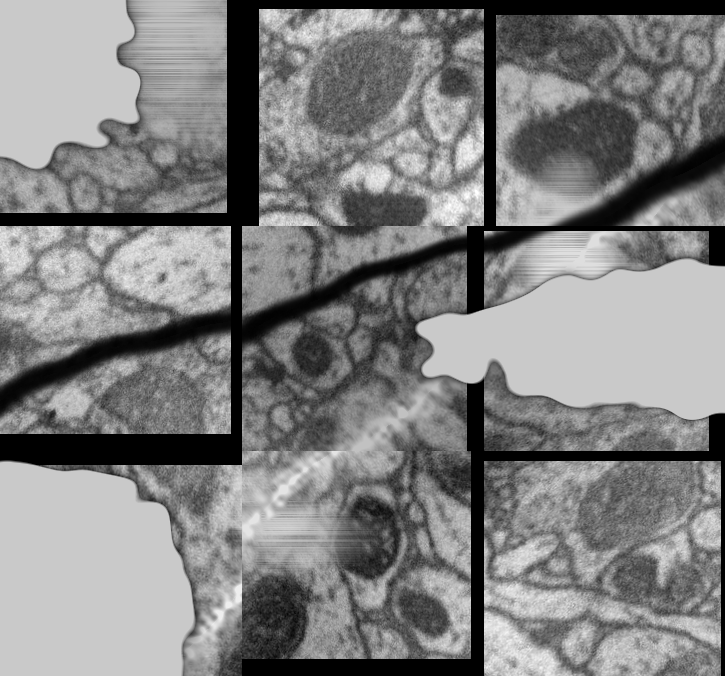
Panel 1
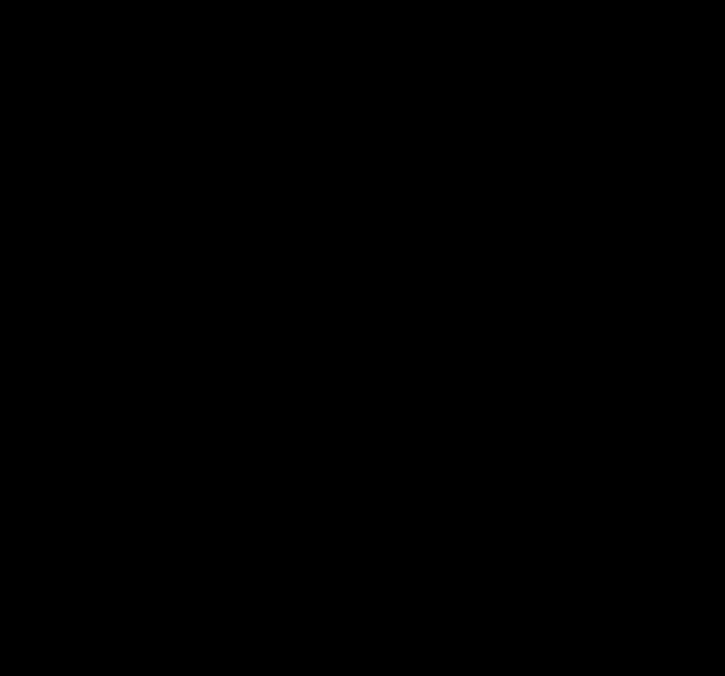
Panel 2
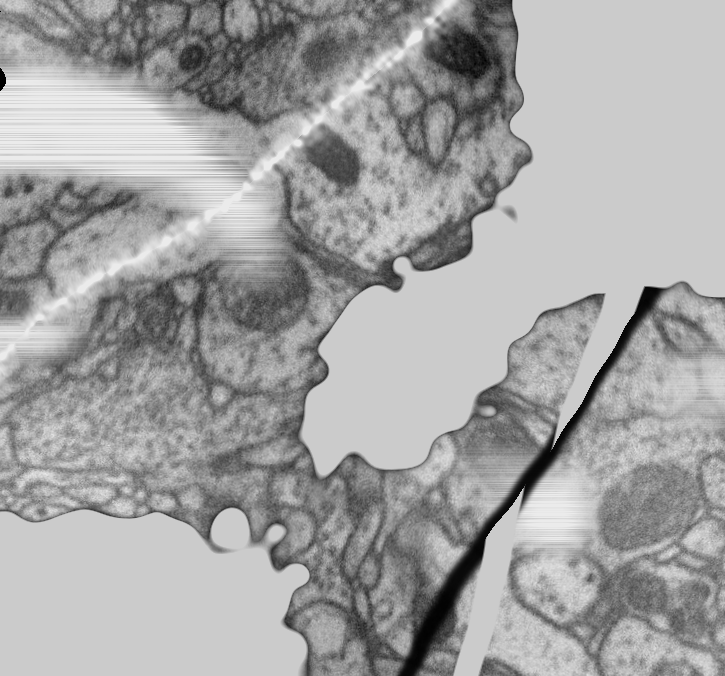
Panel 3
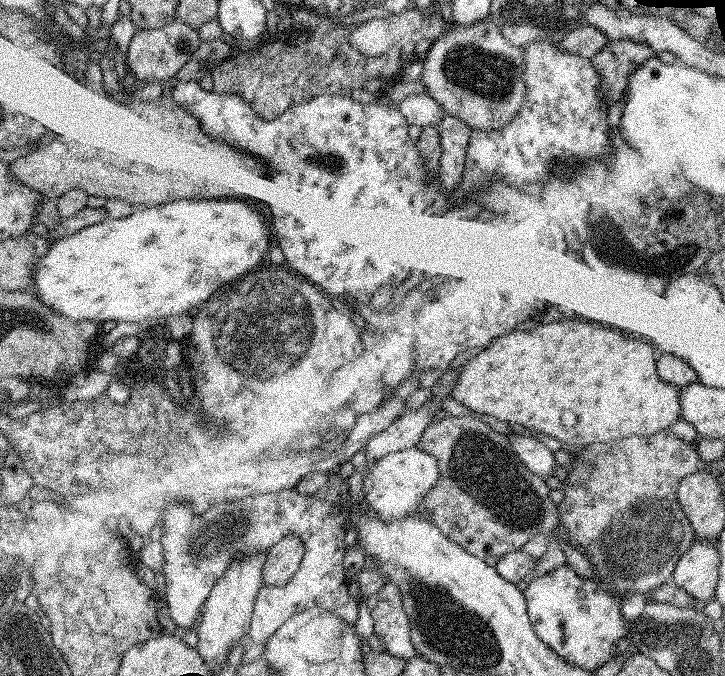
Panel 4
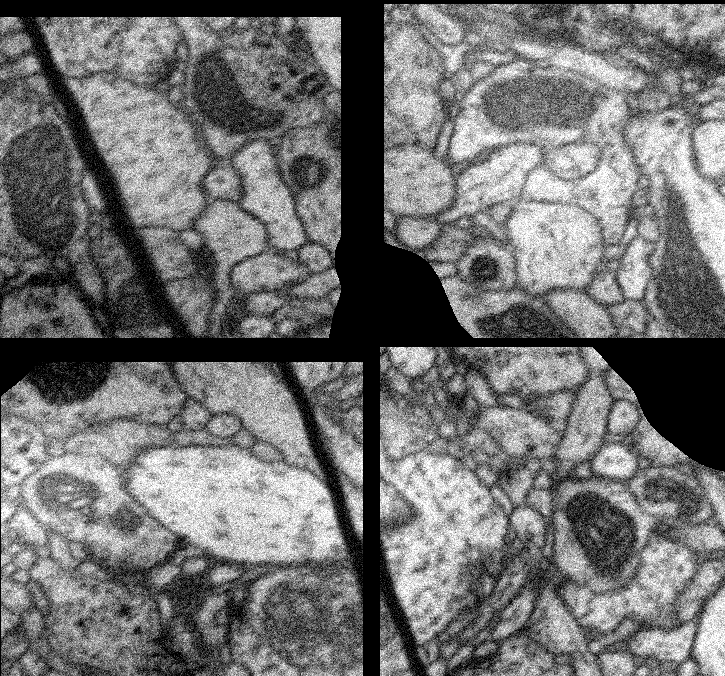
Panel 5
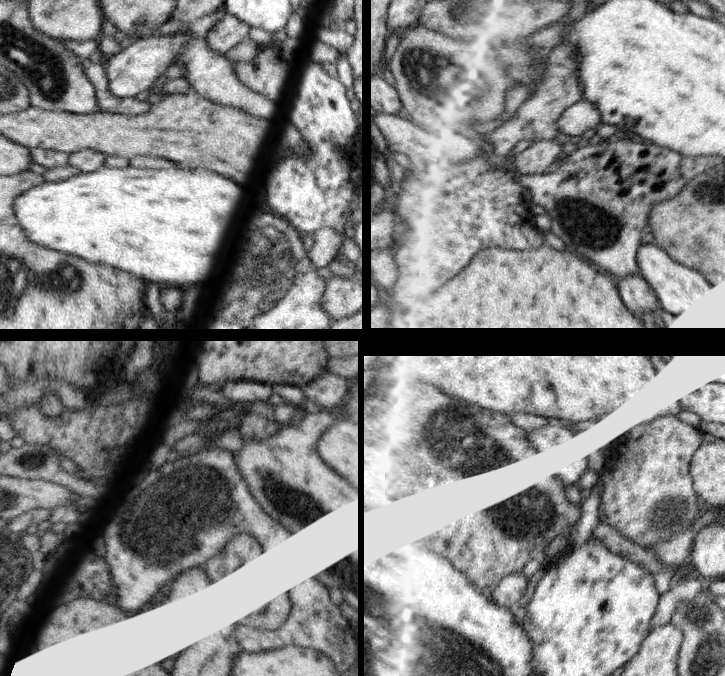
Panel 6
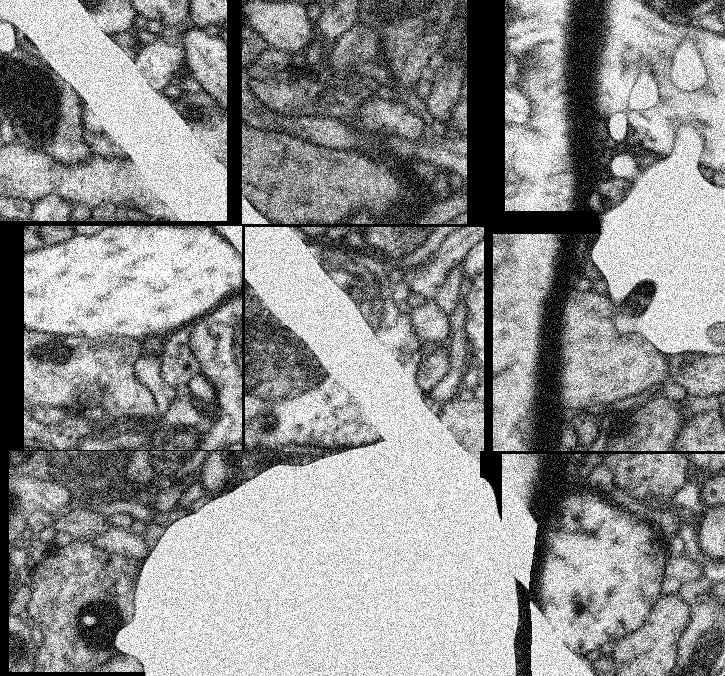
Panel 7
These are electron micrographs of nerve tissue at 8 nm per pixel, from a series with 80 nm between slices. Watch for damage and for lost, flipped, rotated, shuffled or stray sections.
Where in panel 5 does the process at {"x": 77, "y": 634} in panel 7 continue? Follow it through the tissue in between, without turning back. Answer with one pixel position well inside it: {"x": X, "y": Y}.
{"x": 390, "y": 99}

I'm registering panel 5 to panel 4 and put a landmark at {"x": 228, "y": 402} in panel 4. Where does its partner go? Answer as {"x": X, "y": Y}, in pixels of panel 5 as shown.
{"x": 254, "y": 661}

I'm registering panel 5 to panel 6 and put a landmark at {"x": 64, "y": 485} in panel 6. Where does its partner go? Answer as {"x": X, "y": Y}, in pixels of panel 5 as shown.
{"x": 42, "y": 632}

